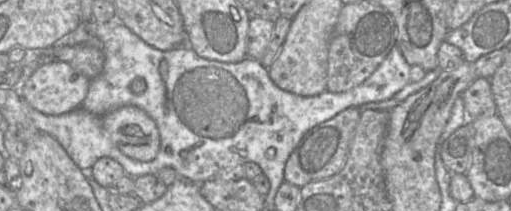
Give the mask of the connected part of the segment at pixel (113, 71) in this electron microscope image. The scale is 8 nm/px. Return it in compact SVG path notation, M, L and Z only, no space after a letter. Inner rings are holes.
M91 20L89 22L80 22L80 24L77 26L75 30L72 32L66 34L62 38L58 39L54 44L52 45L53 48L59 48L63 46L74 46L78 44L85 44L85 45L91 45L100 49L103 49L104 54L105 54L105 61L104 61L104 66L103 66L103 71L100 75L95 77L94 79L90 80L90 86L88 93L86 95L86 98L84 99L82 105L68 113L62 114L62 115L45 115L31 106L29 106L27 103L25 103L25 112L28 114L30 119L32 120L34 126L43 133L47 133L50 136L54 137L59 144L63 147L63 149L67 152L69 157L73 160L73 162L81 169L83 175L85 176L85 173L89 173L91 177L91 168L95 164L95 162L102 158L102 157L109 157L117 161L125 170L125 174L130 176L130 177L138 177L141 175L146 175L146 174L156 174L159 172L161 169L165 167L171 167L173 168L177 173L183 175L184 177L194 181L195 183L203 183L215 176L217 171L221 168L224 167L233 167L239 164L245 164L247 162L254 162L257 163L262 171L263 174L268 178L270 182L270 190L267 194L269 195L276 195L278 188L280 185L284 182L284 169L286 162L292 153L292 151L295 149L295 147L298 145L299 141L302 139L302 137L313 127L333 118L336 116L338 113L342 112L343 110L349 108L349 107L359 107L365 103L369 102L381 102L385 101L388 99L393 98L393 96L399 92L401 89L403 89L410 81L410 68L411 66L407 63L406 59L404 58L401 50L399 47L395 44L390 52L387 54L385 59L380 63L380 65L376 68L376 70L368 77L363 83L360 85L347 90L345 92L339 92L339 93L332 93L328 90L324 91L323 93L316 95L316 96L300 96L297 94L293 94L287 91L284 91L280 89L278 86L274 84L274 82L271 80L269 74L268 74L268 69L262 65L258 60L252 59L250 57L245 57L239 62L221 62L221 61L216 61L216 60L209 60L203 57L200 57L188 44L183 44L183 46L178 46L174 49L167 50L167 51L162 51L159 49L156 49L149 44L147 44L145 41L143 41L140 37L138 37L135 33L133 33L128 27L126 27L122 22L119 20L111 20L105 23L100 23L96 22L94 20ZM135 79L142 79L145 82L146 88L142 93L134 93L130 85L132 81ZM127 105L132 105L136 106L143 111L145 111L156 123L157 128L159 130L160 134L160 149L157 153L157 156L152 160L152 161L139 161L136 159L132 159L126 155L124 155L118 147L112 142L109 134L107 131L104 129L102 125L102 116L108 113L111 110L114 110L116 108L122 107L122 106L127 106Z

